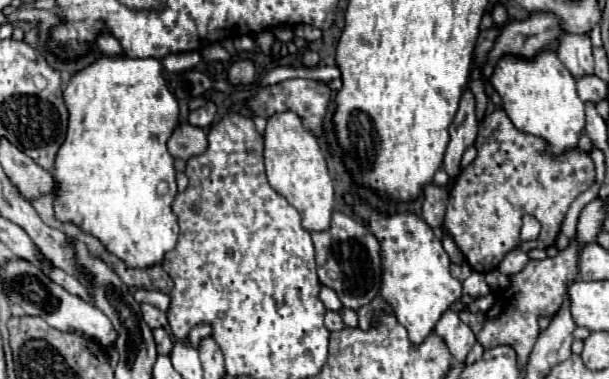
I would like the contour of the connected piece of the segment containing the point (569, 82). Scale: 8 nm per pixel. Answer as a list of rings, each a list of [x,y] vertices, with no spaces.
[[[541,51],[533,59],[503,57],[491,77],[491,85],[503,99],[503,109],[511,123],[527,133],[545,139],[549,153],[563,155],[577,147],[585,129],[585,105],[577,95],[575,79],[563,67],[555,51]]]

